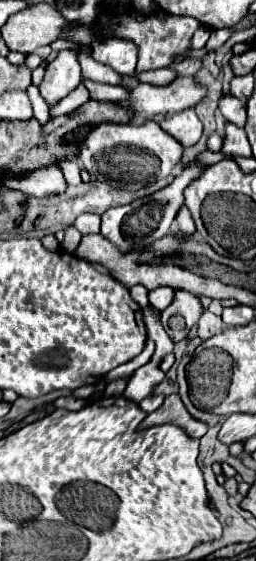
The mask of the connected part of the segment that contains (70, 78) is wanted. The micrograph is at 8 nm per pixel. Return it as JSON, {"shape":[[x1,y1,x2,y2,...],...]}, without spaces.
{"shape":[[64,49,52,63,48,63,44,81,38,87,48,105,54,105,80,85,82,71,78,55,80,55,78,49]]}

